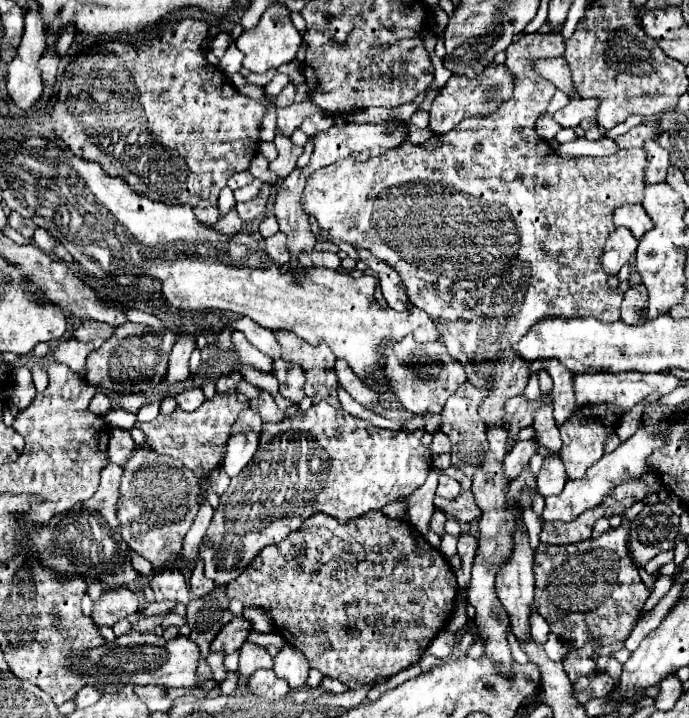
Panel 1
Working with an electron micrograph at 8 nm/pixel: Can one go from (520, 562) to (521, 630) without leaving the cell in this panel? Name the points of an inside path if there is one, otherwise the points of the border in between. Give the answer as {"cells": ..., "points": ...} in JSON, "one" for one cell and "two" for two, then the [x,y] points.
{"cells":"one","points":[[524,600],[518,605]]}

